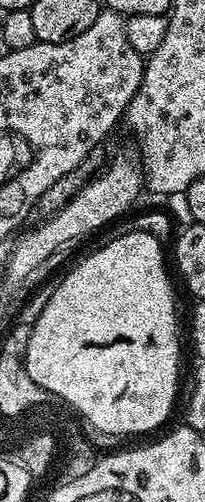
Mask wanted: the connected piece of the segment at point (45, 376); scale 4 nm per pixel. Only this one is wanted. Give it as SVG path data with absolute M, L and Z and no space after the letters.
M117 234L103 249L90 253L79 265L74 265L63 277L60 277L56 291L52 291L52 299L40 311L40 319L32 327L32 339L28 339L26 352L26 370L28 375L44 391L58 396L74 410L83 422L85 420L94 429L102 433L111 433L114 437L126 437L129 433L150 433L158 429L170 417L174 409L174 400L178 397L178 364L182 361L182 345L178 342L178 317L174 314L174 289L170 286L170 277L166 274L168 261L162 258L163 242L157 241L148 234Z

